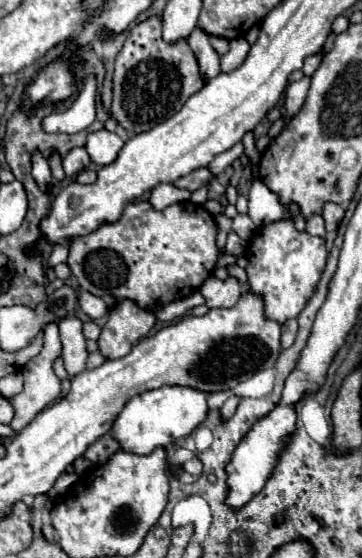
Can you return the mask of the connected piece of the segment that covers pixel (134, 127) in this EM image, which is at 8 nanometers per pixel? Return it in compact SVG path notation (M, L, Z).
M150 17L130 31L130 37L126 39L122 51L116 57L110 115L126 131L144 133L180 111L186 99L202 87L204 79L198 71L198 61L188 43L184 39L176 45L164 43L162 19Z

